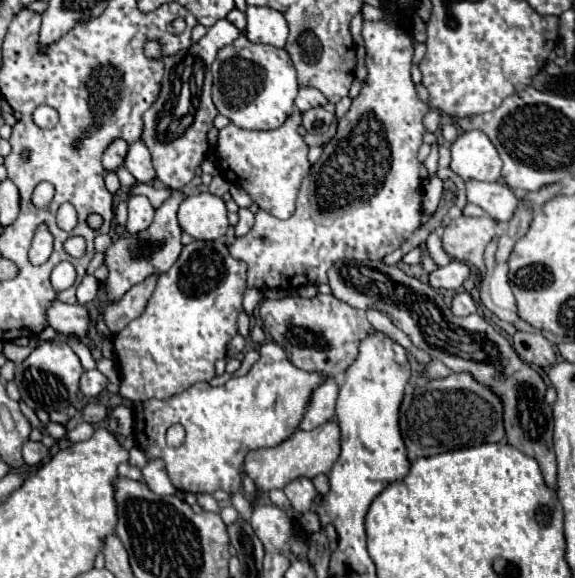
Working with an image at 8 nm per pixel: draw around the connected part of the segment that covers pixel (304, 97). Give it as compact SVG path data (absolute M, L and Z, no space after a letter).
M302 87L298 91L298 97L296 97L294 103L304 113L304 111L314 109L314 107L324 107L328 101L326 101L326 97L318 89L314 89L314 87Z

